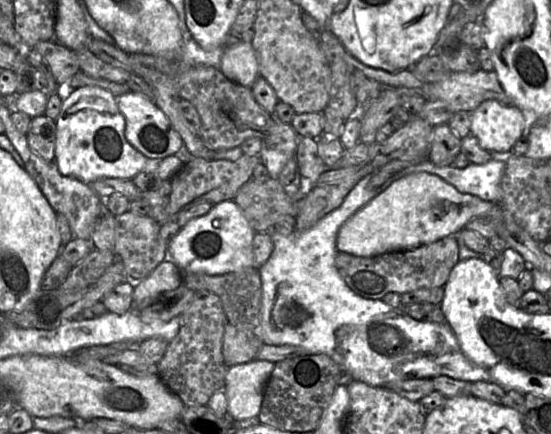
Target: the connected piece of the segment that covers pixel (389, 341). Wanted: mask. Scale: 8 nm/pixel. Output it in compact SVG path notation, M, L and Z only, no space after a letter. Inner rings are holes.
M512 151L510 153L493 153L494 157L487 163L469 163L465 168L437 166L431 161L424 161L397 172L387 183L375 189L369 189L368 184L372 175L367 175L354 186L338 208L323 217L312 228L306 231L294 230L288 235L270 230L274 250L267 262L258 269L262 282L261 339L263 343L300 346L306 350L306 355L326 354L348 371L354 380L371 386L384 387L390 382L434 378L441 375L467 382L491 382L488 371L471 362L462 352L458 340L447 323L418 321L406 314L402 305L401 307L393 307L382 299L367 299L353 292L342 279L335 265L336 241L340 228L356 211L388 188L394 181L412 173L436 174L461 193L472 194L485 201L501 203L503 200L501 179L507 160L505 156L511 153Z

